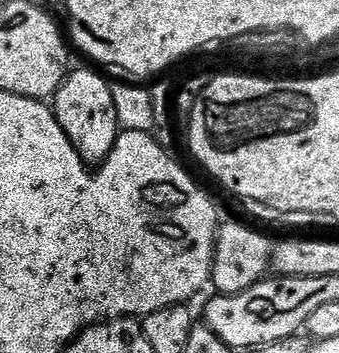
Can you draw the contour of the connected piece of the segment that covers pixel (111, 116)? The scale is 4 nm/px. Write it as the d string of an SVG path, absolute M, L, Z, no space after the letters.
M72 69L64 78L53 99L53 109L57 124L69 136L75 151L88 167L98 167L113 152L117 144L121 127L117 120L117 108L113 104L112 83L106 82L99 74L91 70Z

